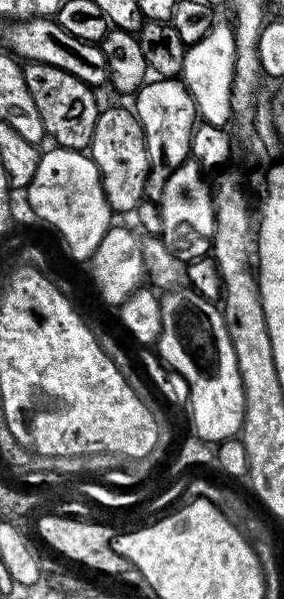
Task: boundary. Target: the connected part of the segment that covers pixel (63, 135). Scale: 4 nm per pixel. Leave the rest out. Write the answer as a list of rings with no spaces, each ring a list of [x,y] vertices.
[[[28,62],[23,65],[26,78],[26,90],[30,90],[30,98],[34,98],[34,106],[38,106],[38,114],[42,114],[42,126],[47,139],[61,148],[87,149],[92,142],[92,134],[97,118],[102,111],[96,105],[96,96],[89,85],[83,84],[74,74],[62,70],[58,66]]]

